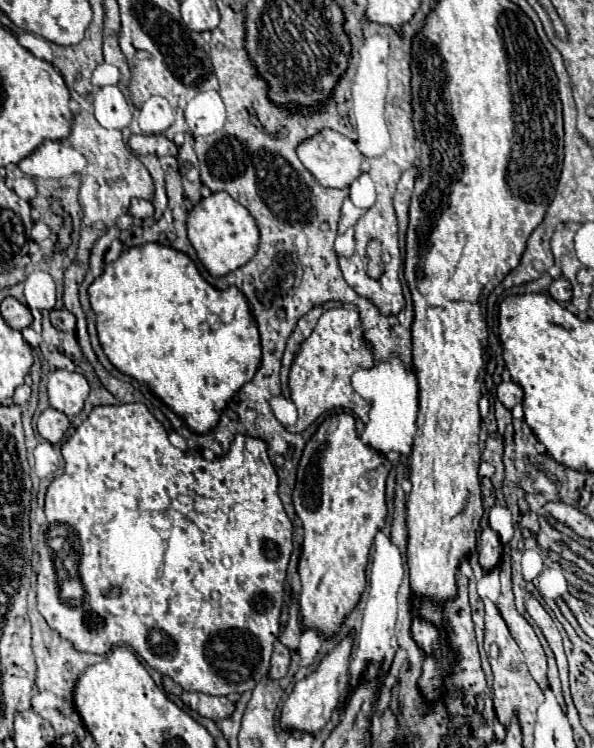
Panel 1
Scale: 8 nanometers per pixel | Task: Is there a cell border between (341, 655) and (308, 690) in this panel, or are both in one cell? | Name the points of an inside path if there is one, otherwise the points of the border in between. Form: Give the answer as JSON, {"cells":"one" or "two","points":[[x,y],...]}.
{"cells":"one","points":[[311,684]]}

